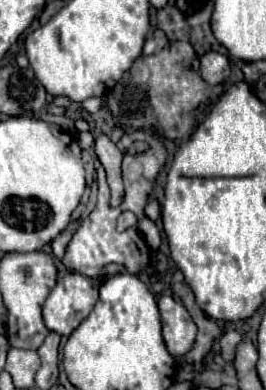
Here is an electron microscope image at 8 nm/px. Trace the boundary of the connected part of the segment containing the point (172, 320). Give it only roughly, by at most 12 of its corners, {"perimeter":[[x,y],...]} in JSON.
{"perimeter":[[158,300],[162,336],[172,356],[190,352],[196,324],[179,300]]}

